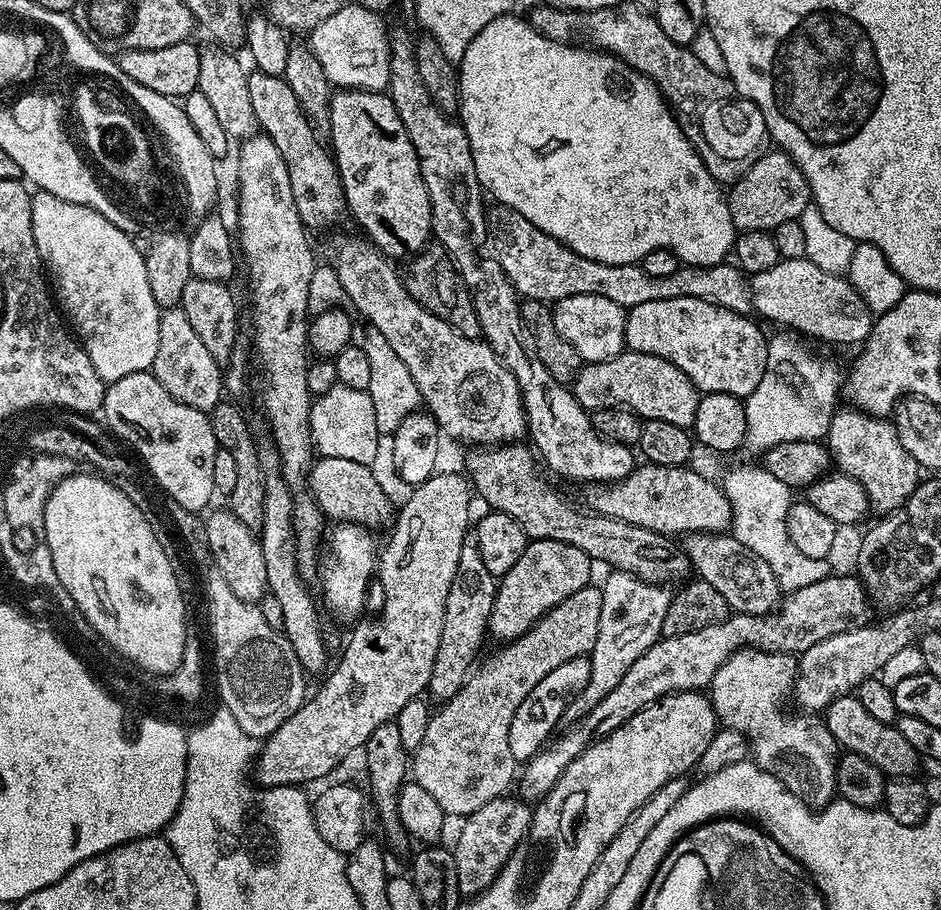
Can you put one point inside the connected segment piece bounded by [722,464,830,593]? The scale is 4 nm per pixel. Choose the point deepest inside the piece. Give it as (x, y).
(760, 502)

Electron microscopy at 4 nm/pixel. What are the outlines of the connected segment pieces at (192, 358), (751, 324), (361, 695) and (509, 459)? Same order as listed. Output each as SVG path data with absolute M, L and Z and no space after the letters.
M179 306L165 308L160 313L158 354L154 354L150 371L154 378L158 378L158 382L162 382L170 398L178 398L178 402L194 406L194 410L199 412L211 413L226 392L222 366L210 355L210 350L206 350L194 326L190 326L190 318L186 318L184 309Z
M662 298L658 302L642 302L642 306L627 309L627 313L624 335L627 351L666 358L666 362L678 366L678 370L682 370L682 374L694 382L701 394L713 392L747 398L758 386L758 382L762 382L768 361L769 337L764 336L763 330L754 321L748 320L752 318L747 315L726 310L702 298Z
M437 471L426 482L415 485L409 491L412 493L408 501L401 508L399 505L391 525L392 537L378 556L378 584L380 580L380 592L384 595L380 617L359 621L361 624L348 636L348 645L336 669L334 664L323 677L324 685L316 697L305 699L304 705L261 743L260 755L254 761L254 780L259 787L308 786L311 780L330 775L351 752L363 749L378 726L395 721L406 702L425 695L430 674L434 674L434 658L438 658L438 642L442 642L446 594L450 594L450 582L454 582L454 570L458 570L463 538L470 531L468 503L474 500L474 492L469 481L461 473L460 476L456 472Z
M527 443L476 446L469 452L472 453L468 456L466 476L475 495L479 499L481 496L489 509L510 514L510 518L522 526L529 540L570 542L570 546L578 546L578 550L585 552L594 562L600 563L601 560L609 564L609 569L629 572L651 584L672 586L689 579L693 571L692 563L675 539L642 526L627 524L613 516L598 516L583 507L575 508L558 489L548 485L549 477L542 471L533 449Z

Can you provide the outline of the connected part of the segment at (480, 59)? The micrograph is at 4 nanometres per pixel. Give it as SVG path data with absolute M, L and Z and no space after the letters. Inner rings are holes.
M516 15L499 16L498 18L494 18L494 22L490 22L490 26L482 26L482 30L478 30L478 34L474 34L474 42L470 42L470 46L466 46L466 54L462 54L462 58L458 61L458 71L460 74L460 111L458 119L466 130L466 138L470 142L470 154L474 154L474 170L478 174L478 182L481 189L486 190L487 195L489 192L496 199L493 201L497 205L522 214L522 218L526 218L526 222L534 222L534 226L538 226L538 230L550 234L550 238L558 238L558 242L562 242L570 250L574 250L574 254L582 254L582 258L590 258L594 262L602 262L603 264L640 264L646 258L646 254L650 254L650 250L665 248L676 255L681 265L684 266L709 268L715 264L725 263L733 255L738 235L738 229L734 226L734 218L730 218L728 197L725 189L710 174L710 170L706 170L702 158L697 154L695 148L692 147L692 143L688 141L684 131L681 130L680 123L676 120L676 113L672 111L668 101L665 100L660 87L649 76L644 76L638 70L634 70L626 61L621 60L619 56L603 50L593 50L588 46L559 44L542 34L538 34L538 30L534 30L531 23L525 17L523 20L522 17Z

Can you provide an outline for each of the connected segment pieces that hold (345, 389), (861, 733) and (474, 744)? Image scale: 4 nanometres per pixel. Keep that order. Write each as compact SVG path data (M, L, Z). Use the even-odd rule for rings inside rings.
M338 382L330 390L326 390L326 394L315 397L310 410L310 430L315 451L320 456L350 458L350 462L375 465L376 455L380 452L382 434L378 430L378 422L374 422L374 402L370 402L368 391L350 390L350 386Z
M855 694L840 696L830 702L830 706L822 713L822 719L844 752L862 754L862 758L874 762L874 766L878 766L878 770L884 773L885 777L917 775L916 767L922 764L922 760L917 756L914 746L910 746L910 742L906 742L906 738L898 734L895 724L878 722L878 718L871 716Z
M589 586L578 590L578 594L570 594L558 606L551 608L525 636L509 640L484 665L481 663L469 675L468 681L454 694L454 698L443 701L441 712L432 712L430 726L426 726L426 735L422 738L422 746L410 756L410 776L422 790L429 792L442 806L449 817L463 818L474 814L481 806L486 806L494 798L505 795L508 788L513 787L518 776L518 762L514 754L510 754L510 722L514 722L514 714L518 714L518 706L550 674L550 670L562 666L562 662L570 662L570 658L588 656L594 642L598 638L598 618L602 618L602 594L600 588Z

